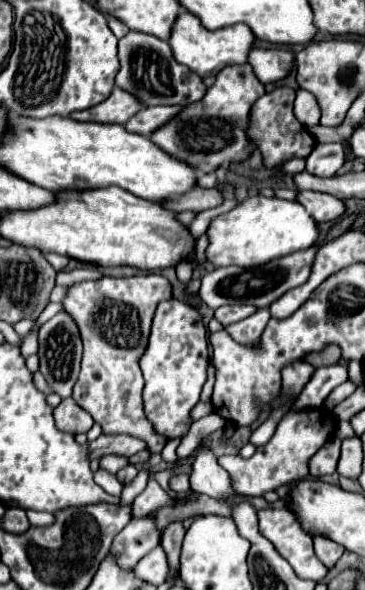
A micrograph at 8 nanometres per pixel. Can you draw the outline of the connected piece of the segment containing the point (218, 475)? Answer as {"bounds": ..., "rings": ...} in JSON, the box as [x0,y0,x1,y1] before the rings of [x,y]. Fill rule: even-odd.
{"bounds":[190,445,240,501],"rings":[[[206,445],[198,447],[198,453],[192,463],[190,485],[192,485],[192,491],[208,495],[218,501],[240,497],[230,483],[228,471],[218,465],[218,457]]]}

